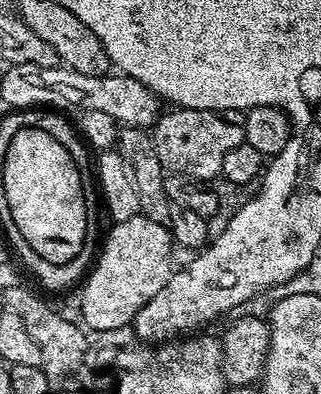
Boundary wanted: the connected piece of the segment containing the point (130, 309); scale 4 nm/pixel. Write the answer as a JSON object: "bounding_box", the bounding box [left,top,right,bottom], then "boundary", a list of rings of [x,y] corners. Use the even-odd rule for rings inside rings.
{"bounding_box":[82,213,173,332],"boundary":[[[140,213],[129,221],[114,224],[110,229],[112,231],[102,240],[101,250],[82,284],[82,322],[92,332],[115,331],[126,323],[128,326],[137,312],[159,292],[173,273],[173,240],[171,232],[164,224],[149,221]]]}

